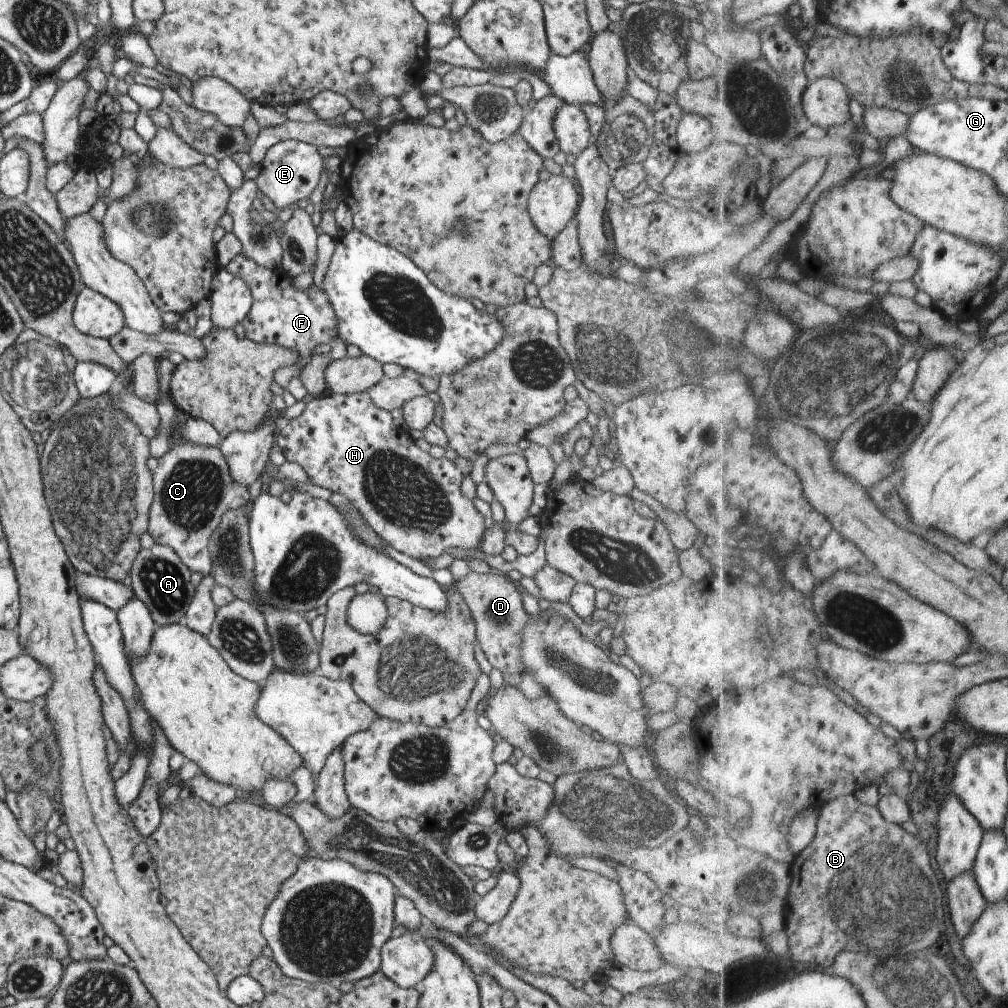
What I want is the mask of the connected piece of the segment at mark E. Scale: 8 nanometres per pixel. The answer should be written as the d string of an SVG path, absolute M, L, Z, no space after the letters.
M285 140L277 142L267 148L263 159L260 161L259 174L254 179L255 187L263 196L266 196L279 212L285 207L291 207L300 199L305 199L315 188L319 180L322 157L316 151L316 147L311 144Z

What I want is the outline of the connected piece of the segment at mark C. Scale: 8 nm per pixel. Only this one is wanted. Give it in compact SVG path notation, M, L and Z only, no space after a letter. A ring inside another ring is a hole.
M172 439L169 450L156 460L157 467L152 474L153 498L148 510L146 531L155 543L171 548L191 573L200 572L202 576L205 576L212 570L207 548L212 531L220 524L225 513L238 510L251 500L247 487L234 483L224 457L217 447L195 445Z

